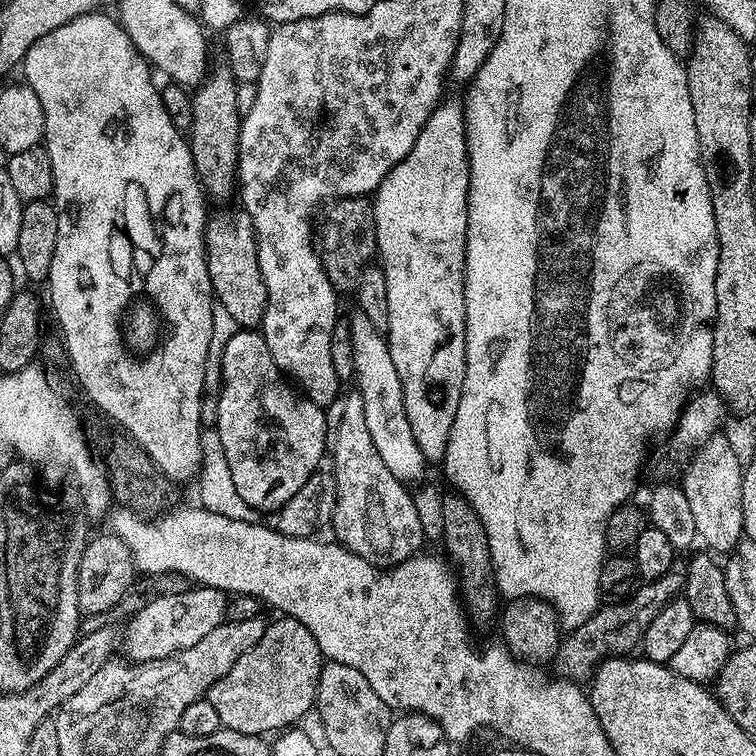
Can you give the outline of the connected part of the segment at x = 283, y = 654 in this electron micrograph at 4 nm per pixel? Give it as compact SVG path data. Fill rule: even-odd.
M276 618L273 624L269 623L264 629L262 638L214 686L208 689L206 699L214 710L218 710L218 718L223 727L234 730L238 734L250 734L261 738L279 733L301 723L300 719L309 711L313 711L316 703L316 687L320 681L322 657L318 642L314 642L314 634L302 622L287 618Z

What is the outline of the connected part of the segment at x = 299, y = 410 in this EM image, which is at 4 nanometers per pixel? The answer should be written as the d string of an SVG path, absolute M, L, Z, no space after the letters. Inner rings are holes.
M237 330L234 338L230 338L230 342L226 342L226 350L222 354L220 375L222 377L220 401L218 402L218 418L214 427L216 433L222 438L222 450L226 450L226 462L230 462L230 478L234 478L234 486L238 490L242 502L246 502L246 506L255 508L260 514L275 513L283 508L286 502L290 502L290 498L294 498L294 494L298 494L298 490L302 490L302 482L306 482L306 478L310 478L310 474L321 467L320 459L323 456L325 459L326 445L330 440L330 424L324 421L325 409L321 405L310 402L307 396L301 394L289 383L280 367L274 362L274 358L270 358L270 350L266 346L263 335L256 330Z

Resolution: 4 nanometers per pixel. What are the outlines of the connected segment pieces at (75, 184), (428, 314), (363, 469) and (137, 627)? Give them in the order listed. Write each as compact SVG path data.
M107 11L87 12L62 26L50 30L24 55L23 83L38 94L44 115L44 138L42 146L50 154L50 166L54 170L51 199L58 214L58 246L54 246L54 262L50 262L50 274L46 281L48 296L52 299L52 312L64 331L64 348L72 363L72 372L84 392L96 403L100 412L105 412L136 447L142 449L152 464L167 480L195 481L200 474L202 446L200 445L200 411L204 399L204 379L206 378L206 354L210 350L210 318L214 297L208 255L204 249L204 225L206 223L206 197L200 186L200 179L194 170L194 158L185 133L176 129L156 84L152 81L153 69L137 48L132 39L124 33L119 19L107 16Z
M445 99L430 114L430 118L422 126L410 154L398 162L386 174L386 178L374 193L372 200L374 210L374 226L376 227L376 251L379 267L384 269L386 278L386 294L390 301L390 322L386 333L387 344L394 362L394 367L401 379L402 398L406 402L406 418L410 418L410 430L414 430L414 438L422 450L425 461L443 461L444 451L450 438L450 430L454 426L454 414L458 410L460 395L463 394L462 382L466 370L466 306L464 305L464 263L466 262L466 230L468 229L468 143L464 137L464 106L459 99Z
M356 390L350 391L348 397L343 397L340 408L340 421L334 424L334 439L330 444L330 460L332 456L331 471L336 477L336 505L332 515L330 532L335 539L354 554L366 558L377 566L395 566L411 556L417 555L424 544L424 520L407 492L405 481L399 480L386 468L370 438L369 427L363 413L362 398Z
M192 586L184 593L168 594L156 598L149 605L135 610L134 618L122 632L122 652L132 662L161 660L175 652L190 650L190 646L202 642L210 630L225 623L229 597L217 588Z

